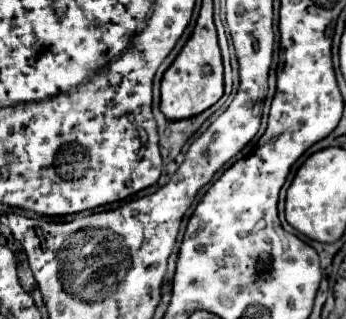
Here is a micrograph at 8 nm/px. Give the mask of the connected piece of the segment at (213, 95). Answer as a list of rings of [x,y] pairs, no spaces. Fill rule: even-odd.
[[[189,40],[171,64],[171,68],[163,74],[161,80],[161,112],[169,116],[169,120],[183,120],[189,116],[197,116],[213,106],[223,96],[223,64],[219,46],[213,46],[211,56],[205,62],[197,62],[197,66],[189,66]]]

